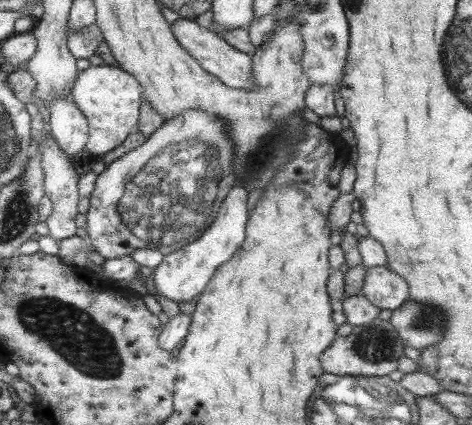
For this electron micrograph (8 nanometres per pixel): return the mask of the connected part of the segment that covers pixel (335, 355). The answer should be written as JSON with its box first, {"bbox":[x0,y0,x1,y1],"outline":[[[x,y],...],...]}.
{"bbox":[321,317,404,377],"outline":[[[375,317],[370,323],[352,327],[346,336],[338,336],[321,353],[321,366],[327,374],[357,377],[382,377],[397,370],[404,344],[388,320]]]}

